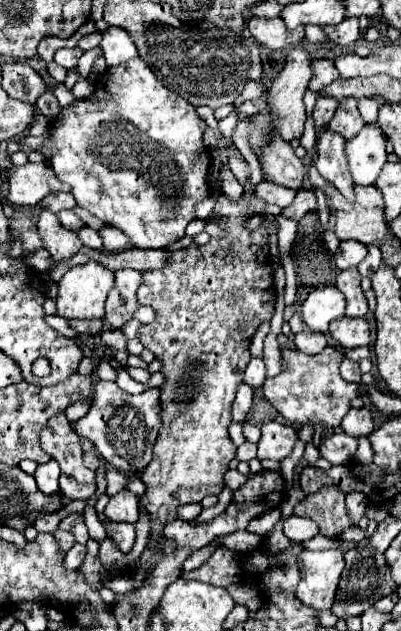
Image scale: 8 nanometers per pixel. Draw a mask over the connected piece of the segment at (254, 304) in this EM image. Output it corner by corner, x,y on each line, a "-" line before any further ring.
222,195
214,205
214,213
224,219
220,227
226,229
228,237
212,239
206,245
192,245
184,251
174,251
174,255
170,255
170,267
164,267
162,271
144,271
142,283
138,287
138,301
142,305
150,305
156,311
156,321
142,325
138,339
156,355
156,359
164,363
162,373
166,375
166,383
160,389
162,431
158,443
154,445
154,459
140,475
140,479
146,483
144,507
152,517
150,539
158,539
158,535
162,535
162,523
176,519
176,509
180,505
200,503
202,497
218,495
224,489
228,463
236,457
236,445
228,435
228,425
232,421
232,401
250,359
248,347
252,335
262,321
274,315
276,297
272,265
270,259
266,259
268,239
264,227
258,227
256,231
248,231
244,227
248,219
248,203
244,199
232,205

